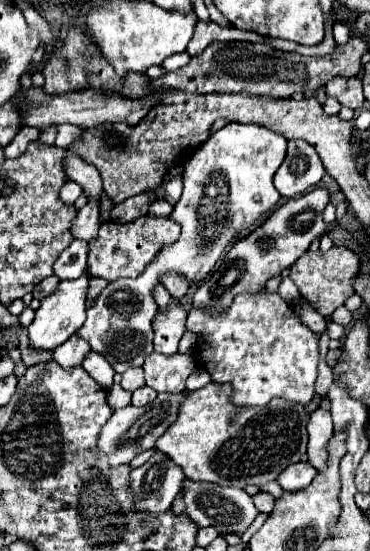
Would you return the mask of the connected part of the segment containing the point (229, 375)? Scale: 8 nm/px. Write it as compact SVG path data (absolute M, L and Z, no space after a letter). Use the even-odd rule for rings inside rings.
M278 293L238 295L228 311L218 317L192 309L188 313L186 327L198 335L194 359L204 367L214 381L230 383L234 393L232 401L240 407L266 405L272 397L284 397L294 403L306 405L314 395L314 381L318 375L318 337L294 315L292 307L280 299Z

